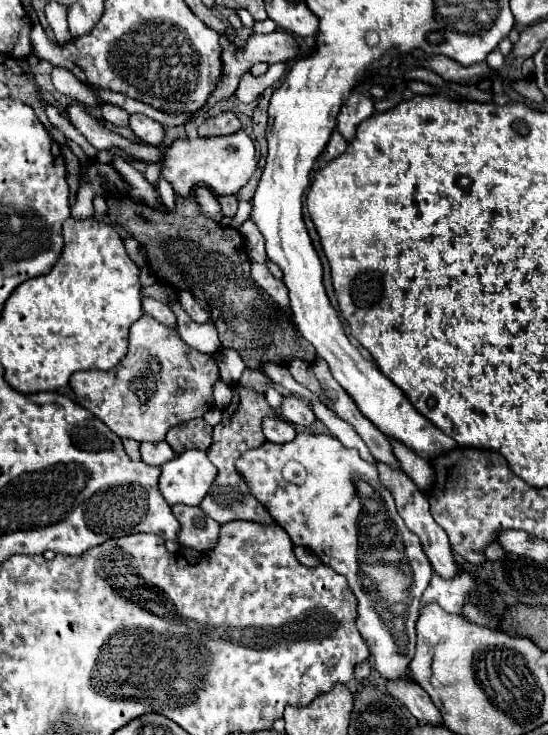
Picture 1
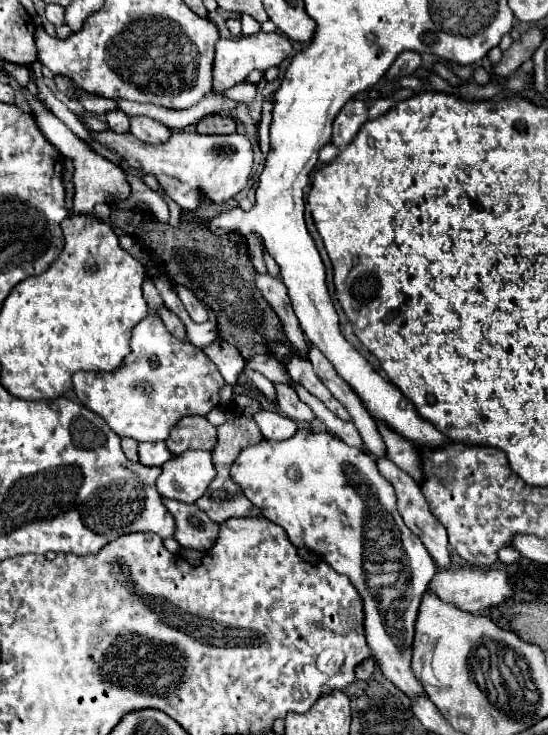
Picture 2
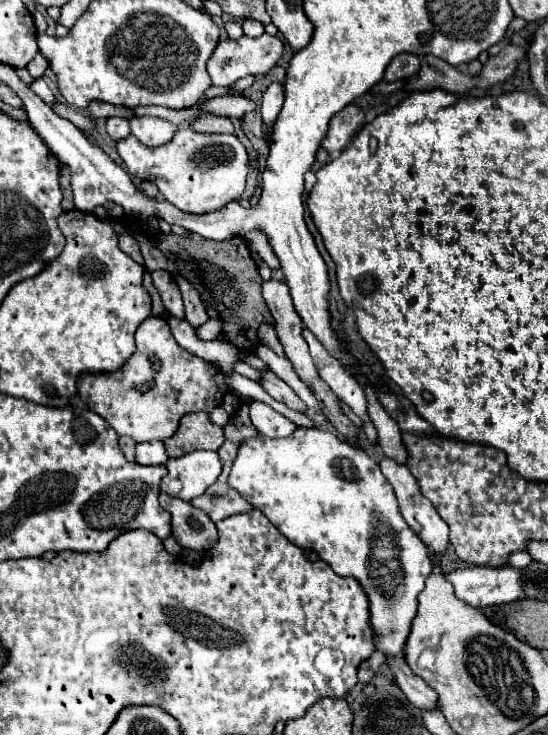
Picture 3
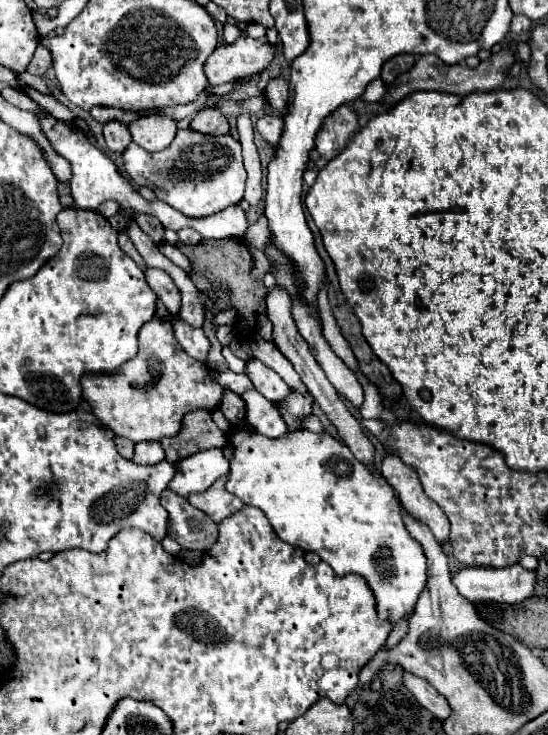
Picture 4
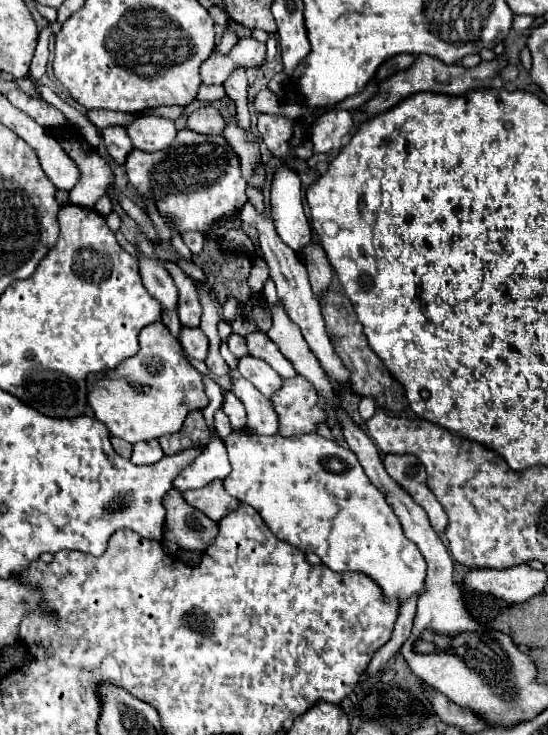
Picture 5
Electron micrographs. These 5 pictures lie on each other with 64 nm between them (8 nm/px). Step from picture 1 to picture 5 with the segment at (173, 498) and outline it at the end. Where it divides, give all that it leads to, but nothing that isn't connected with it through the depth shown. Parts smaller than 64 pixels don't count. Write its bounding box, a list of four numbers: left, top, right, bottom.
[174,428,230,490]

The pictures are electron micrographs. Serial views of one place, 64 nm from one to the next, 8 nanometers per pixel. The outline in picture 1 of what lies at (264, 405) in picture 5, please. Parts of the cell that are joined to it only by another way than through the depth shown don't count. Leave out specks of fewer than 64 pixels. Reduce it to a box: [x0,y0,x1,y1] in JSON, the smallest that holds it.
[262,416,296,444]

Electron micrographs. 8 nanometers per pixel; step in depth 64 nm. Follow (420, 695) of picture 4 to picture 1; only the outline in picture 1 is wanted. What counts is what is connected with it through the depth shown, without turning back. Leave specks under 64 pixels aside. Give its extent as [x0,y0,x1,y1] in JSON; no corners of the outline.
[236,432,434,680]

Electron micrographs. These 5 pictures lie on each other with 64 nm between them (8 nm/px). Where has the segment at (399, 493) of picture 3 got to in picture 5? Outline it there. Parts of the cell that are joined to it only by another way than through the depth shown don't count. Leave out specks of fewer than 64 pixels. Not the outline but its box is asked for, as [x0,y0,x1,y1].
[384,454,448,536]

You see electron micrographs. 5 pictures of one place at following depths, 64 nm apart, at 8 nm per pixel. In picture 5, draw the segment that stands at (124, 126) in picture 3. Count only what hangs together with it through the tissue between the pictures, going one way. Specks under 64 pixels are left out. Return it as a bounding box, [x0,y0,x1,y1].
[102,126,134,164]

